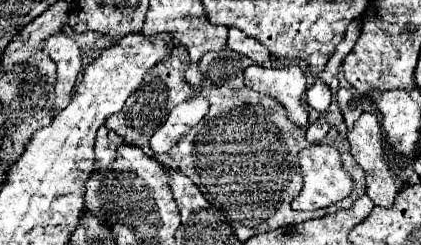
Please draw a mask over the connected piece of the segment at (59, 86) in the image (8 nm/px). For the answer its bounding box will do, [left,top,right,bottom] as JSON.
[44,34,82,114]

